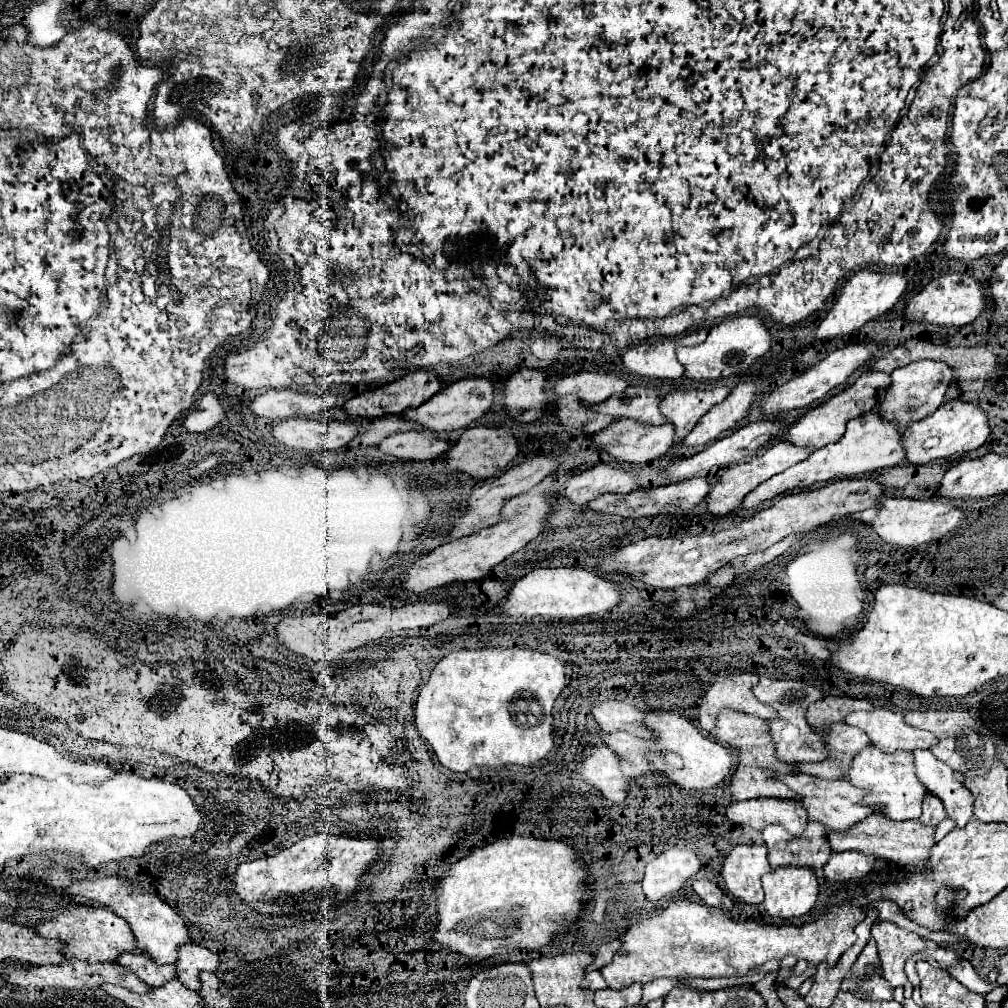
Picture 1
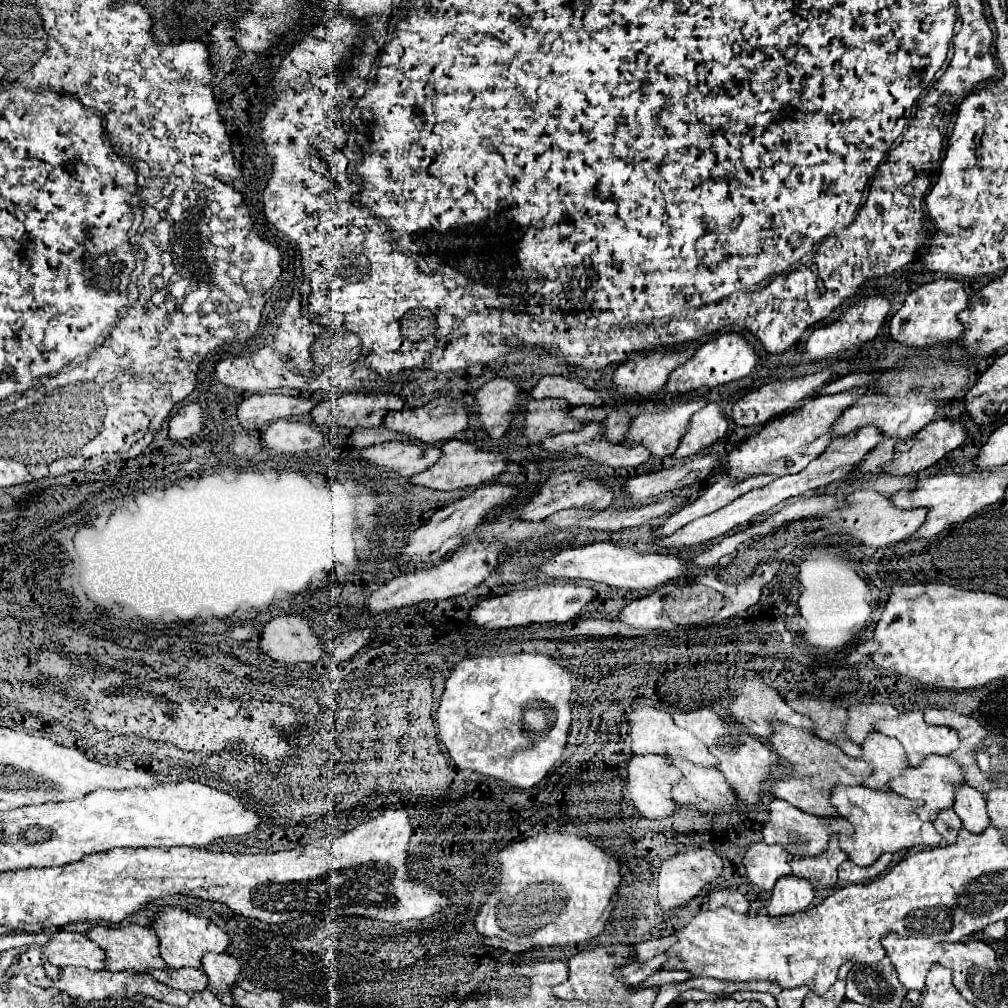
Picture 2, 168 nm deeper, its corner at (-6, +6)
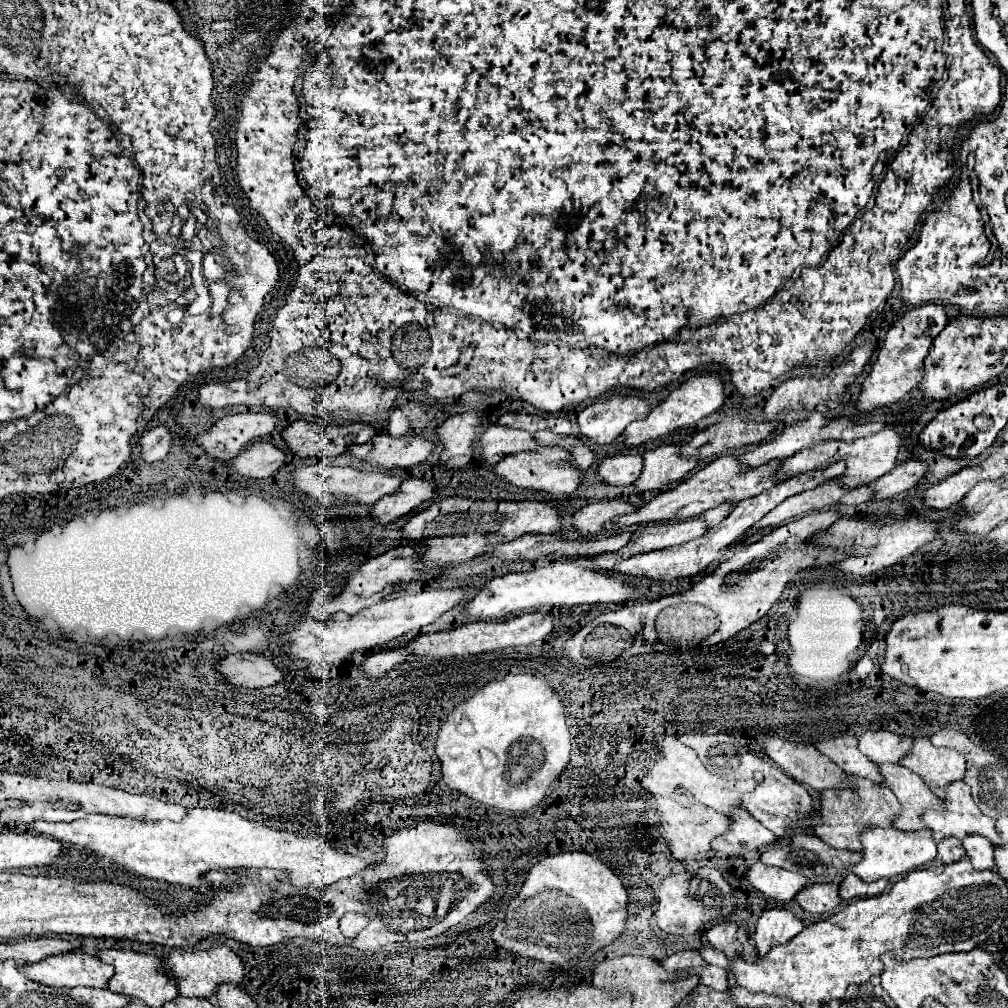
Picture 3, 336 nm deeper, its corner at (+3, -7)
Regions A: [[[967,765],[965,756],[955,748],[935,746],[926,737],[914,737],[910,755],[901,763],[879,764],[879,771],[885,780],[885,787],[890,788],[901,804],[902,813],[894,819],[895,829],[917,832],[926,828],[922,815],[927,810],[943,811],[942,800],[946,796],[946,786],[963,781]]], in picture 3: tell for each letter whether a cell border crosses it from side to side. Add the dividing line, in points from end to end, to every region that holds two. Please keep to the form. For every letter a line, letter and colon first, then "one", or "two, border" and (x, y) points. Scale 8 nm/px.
A: two, border (900, 764), (911, 769), (942, 799)

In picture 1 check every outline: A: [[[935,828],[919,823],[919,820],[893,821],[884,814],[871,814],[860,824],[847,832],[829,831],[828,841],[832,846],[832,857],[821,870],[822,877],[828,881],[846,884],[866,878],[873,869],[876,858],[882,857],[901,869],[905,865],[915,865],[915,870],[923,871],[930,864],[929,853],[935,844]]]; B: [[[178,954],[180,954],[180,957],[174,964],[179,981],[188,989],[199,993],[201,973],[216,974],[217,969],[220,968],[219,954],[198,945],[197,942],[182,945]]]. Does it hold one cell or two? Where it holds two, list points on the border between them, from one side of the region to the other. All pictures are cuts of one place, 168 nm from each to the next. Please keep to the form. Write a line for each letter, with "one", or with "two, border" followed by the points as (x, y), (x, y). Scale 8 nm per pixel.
A: two, border (832, 852), (857, 850), (864, 854), (871, 854), (875, 858)
B: one

